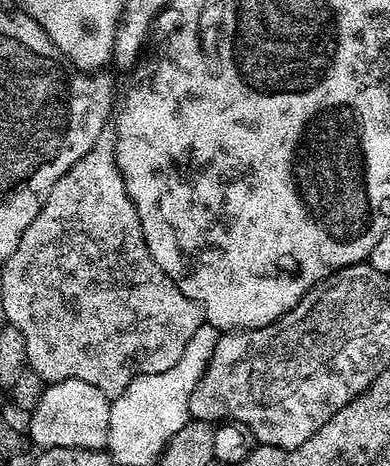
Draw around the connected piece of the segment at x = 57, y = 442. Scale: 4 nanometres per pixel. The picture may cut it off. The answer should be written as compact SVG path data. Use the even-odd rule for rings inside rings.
M61 380L55 384L46 384L39 404L29 413L30 440L39 444L39 449L47 448L101 448L110 443L110 406L111 397L104 395L96 386L79 380Z

